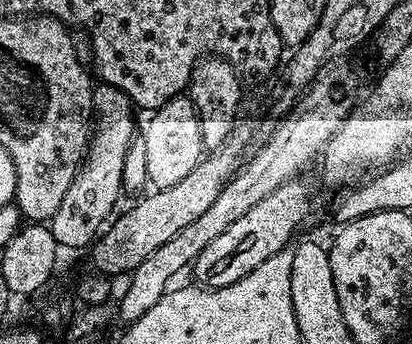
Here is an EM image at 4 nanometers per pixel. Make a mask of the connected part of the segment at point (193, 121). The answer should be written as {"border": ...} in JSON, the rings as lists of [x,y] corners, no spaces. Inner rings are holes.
{"border":[[[182,94],[167,102],[162,108],[156,109],[150,116],[153,117],[146,122],[143,133],[147,146],[149,184],[157,190],[170,188],[175,186],[175,182],[187,178],[187,174],[191,174],[191,170],[195,170],[195,166],[203,158],[197,110],[188,95]]]}

